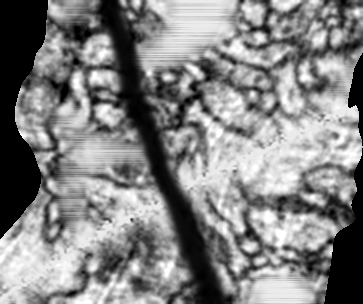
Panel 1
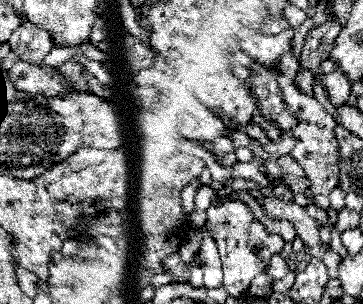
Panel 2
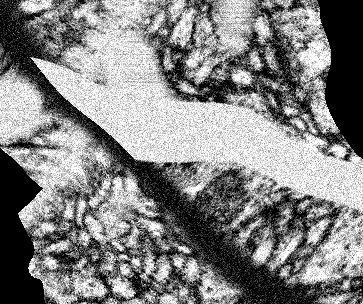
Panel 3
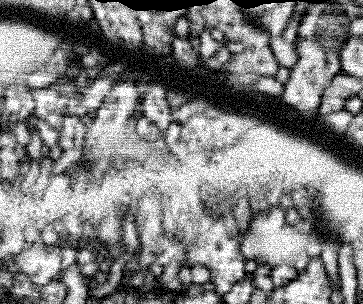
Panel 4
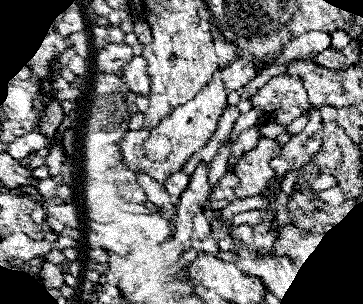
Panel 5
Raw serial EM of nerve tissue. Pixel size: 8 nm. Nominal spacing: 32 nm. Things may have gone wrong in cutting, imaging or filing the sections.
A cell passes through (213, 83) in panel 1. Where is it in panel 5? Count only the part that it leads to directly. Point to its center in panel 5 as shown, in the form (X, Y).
(208, 269)

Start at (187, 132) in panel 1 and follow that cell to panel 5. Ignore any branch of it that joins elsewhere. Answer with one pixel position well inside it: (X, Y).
(157, 194)

